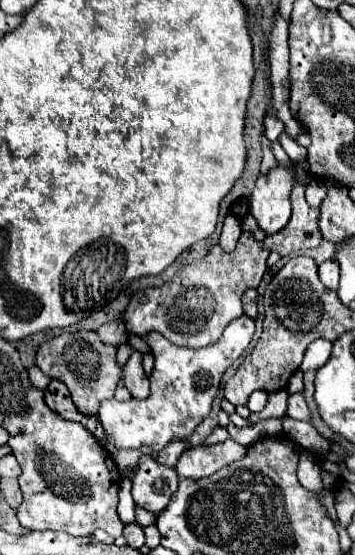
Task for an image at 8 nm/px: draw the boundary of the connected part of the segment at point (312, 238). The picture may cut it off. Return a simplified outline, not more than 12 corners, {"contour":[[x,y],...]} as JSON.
{"contour":[[305,186],[291,192],[289,224],[263,240],[281,256],[317,248],[323,240],[319,208],[305,200]]}

